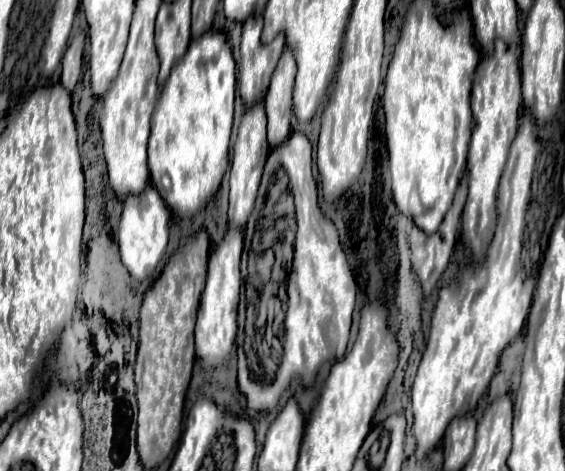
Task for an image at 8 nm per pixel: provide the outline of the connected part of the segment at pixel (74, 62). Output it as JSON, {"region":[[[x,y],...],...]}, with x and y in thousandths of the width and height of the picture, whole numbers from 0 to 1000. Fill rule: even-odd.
{"region":[[[149,68],[135,72],[124,93],[120,93],[120,106],[110,123],[110,161],[106,161],[106,174],[117,191],[131,191],[135,174],[142,170],[142,157],[145,157],[145,115],[149,115]]]}

